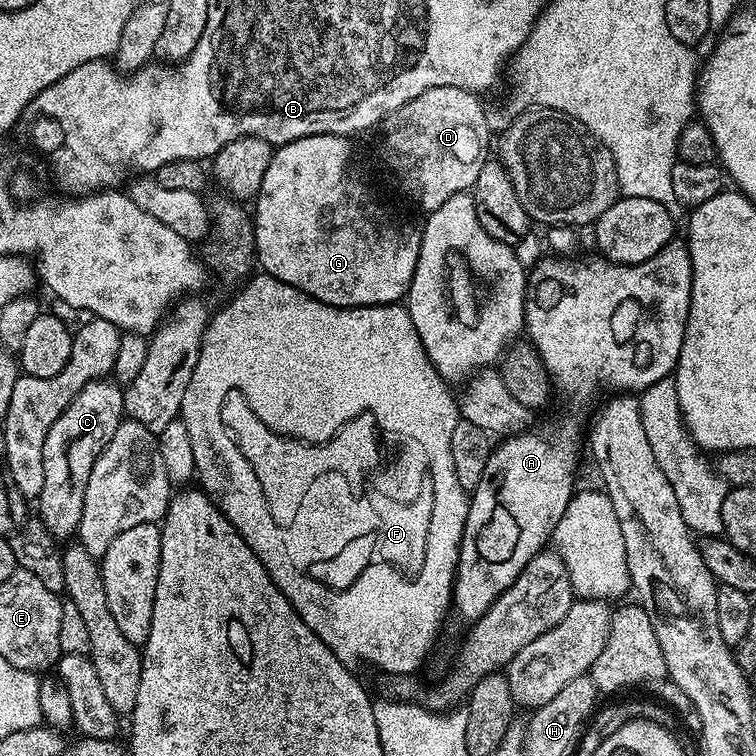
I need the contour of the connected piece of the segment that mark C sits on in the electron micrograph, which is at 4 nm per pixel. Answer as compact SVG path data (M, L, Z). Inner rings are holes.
M105 378L92 380L82 386L74 402L70 402L70 406L62 410L58 422L50 426L50 434L46 434L46 446L42 446L46 482L42 482L42 494L38 497L38 518L56 541L71 541L79 533L90 470L94 462L98 462L98 454L102 454L106 442L114 438L118 426L125 419L124 388L115 379Z

